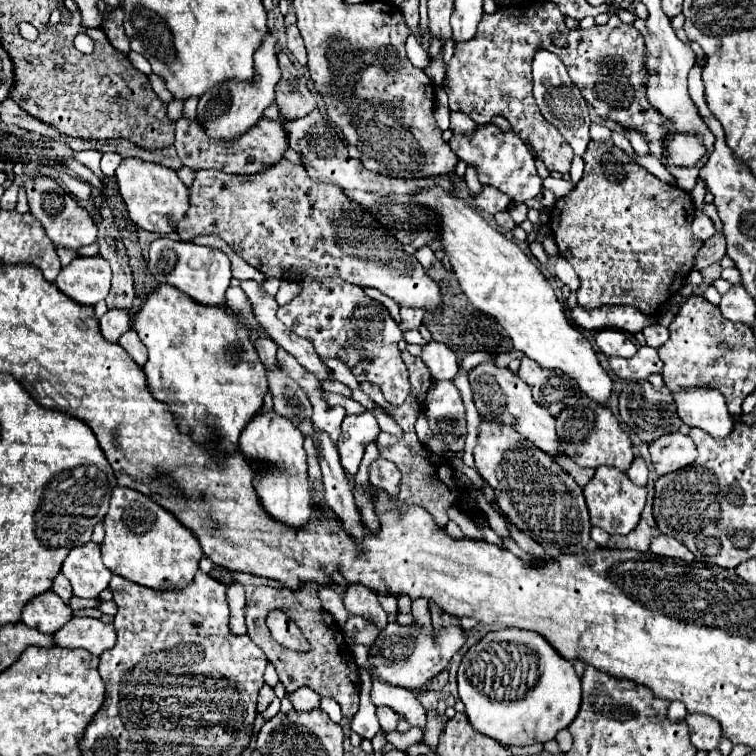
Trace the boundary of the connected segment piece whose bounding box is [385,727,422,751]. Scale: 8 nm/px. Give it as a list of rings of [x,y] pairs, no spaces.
[[[412,727],[412,729],[406,731],[406,733],[399,733],[397,731],[386,732],[385,737],[394,747],[406,751],[408,745],[414,745],[414,743],[418,743],[418,741],[422,739],[422,729],[420,729],[420,727]]]

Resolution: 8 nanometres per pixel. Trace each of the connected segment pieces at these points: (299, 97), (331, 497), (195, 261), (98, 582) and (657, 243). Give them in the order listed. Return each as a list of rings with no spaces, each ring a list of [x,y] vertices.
[[[278,53],[278,61],[280,61],[280,83],[276,85],[276,105],[280,107],[280,113],[286,121],[296,121],[304,115],[308,115],[310,111],[314,111],[314,95],[308,89],[308,77],[290,61],[290,57],[286,53]]]
[[[314,429],[314,437],[320,447],[320,469],[322,469],[322,481],[324,481],[324,497],[326,505],[342,519],[346,531],[362,539],[362,525],[360,525],[360,515],[354,503],[352,495],[352,485],[350,479],[346,477],[342,463],[340,463],[340,453],[336,443],[330,439],[328,433],[322,429]]]
[[[160,237],[152,241],[150,245],[150,261],[148,261],[150,273],[156,277],[160,283],[170,283],[178,287],[182,293],[192,297],[194,301],[200,301],[204,305],[222,305],[228,307],[226,303],[226,289],[230,285],[230,259],[224,251],[214,249],[214,247],[202,247],[194,243],[186,243],[180,239],[170,239],[170,237]]]
[[[88,541],[76,549],[70,549],[70,553],[62,563],[62,575],[72,583],[72,589],[78,597],[98,597],[98,593],[104,591],[112,579],[112,571],[102,563],[100,545],[94,541]]]
[[[592,141],[582,159],[586,163],[582,179],[566,197],[558,199],[550,211],[550,227],[558,251],[572,263],[580,277],[580,289],[576,291],[578,303],[588,309],[602,305],[632,305],[652,319],[670,295],[686,285],[686,279],[694,269],[694,257],[702,247],[690,229],[696,213],[690,193],[660,181],[610,143]]]

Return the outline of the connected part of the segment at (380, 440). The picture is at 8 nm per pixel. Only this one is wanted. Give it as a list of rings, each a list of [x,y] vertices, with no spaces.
[[[366,381],[360,383],[360,389],[390,414],[400,427],[402,427],[404,433],[408,434],[404,435],[402,439],[398,439],[398,437],[394,437],[394,435],[388,435],[388,433],[380,433],[380,435],[376,437],[376,445],[378,445],[380,457],[394,461],[394,463],[402,469],[402,481],[400,481],[400,493],[398,493],[400,503],[414,503],[414,505],[424,507],[424,509],[434,517],[434,521],[436,521],[440,527],[446,527],[446,521],[448,521],[446,507],[448,507],[448,505],[456,505],[458,499],[460,499],[460,489],[454,485],[452,469],[450,469],[446,457],[432,453],[426,445],[422,445],[422,443],[418,441],[415,431],[415,422],[418,417],[402,417],[400,405],[393,406],[388,403],[378,385]]]

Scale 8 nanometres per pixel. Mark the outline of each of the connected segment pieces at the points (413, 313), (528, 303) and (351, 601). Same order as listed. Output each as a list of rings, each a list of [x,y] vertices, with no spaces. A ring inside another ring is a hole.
[[[400,307],[400,329],[402,331],[412,331],[412,329],[418,329],[422,325],[422,319],[424,319],[426,313],[422,313],[422,309],[406,309],[406,307]]]
[[[424,189],[418,193],[418,199],[422,205],[432,207],[440,217],[440,239],[468,301],[478,311],[492,315],[506,329],[516,349],[532,357],[540,367],[562,369],[574,383],[578,383],[586,397],[608,407],[612,395],[610,375],[602,369],[592,343],[568,321],[548,279],[518,243],[492,229],[476,209],[468,207],[452,193]]]
[[[350,585],[344,591],[344,607],[350,615],[366,617],[378,629],[384,629],[388,625],[388,615],[380,607],[378,597],[364,585]]]

